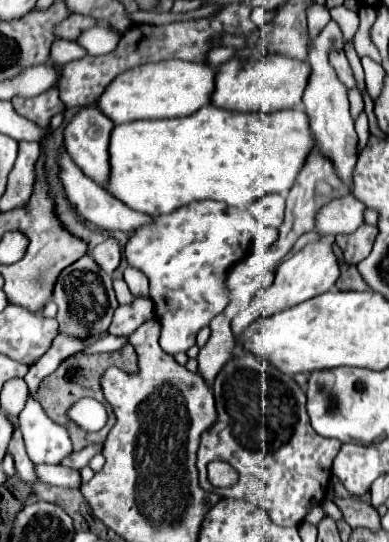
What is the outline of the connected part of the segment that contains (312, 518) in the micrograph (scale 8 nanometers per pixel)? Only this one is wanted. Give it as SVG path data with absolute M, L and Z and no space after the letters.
M317 504L317 506L313 506L309 512L307 512L307 516L303 518L303 522L307 522L307 524L313 524L313 526L317 526L321 520L325 518L325 512L323 512L323 506L321 504Z

